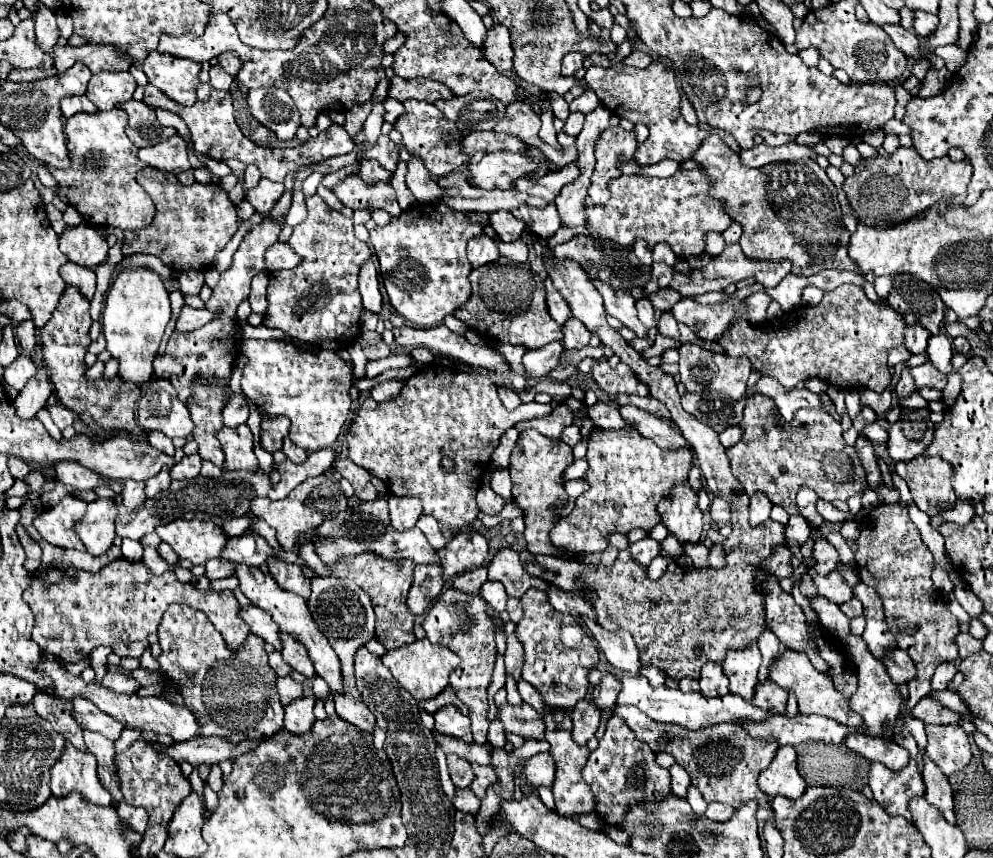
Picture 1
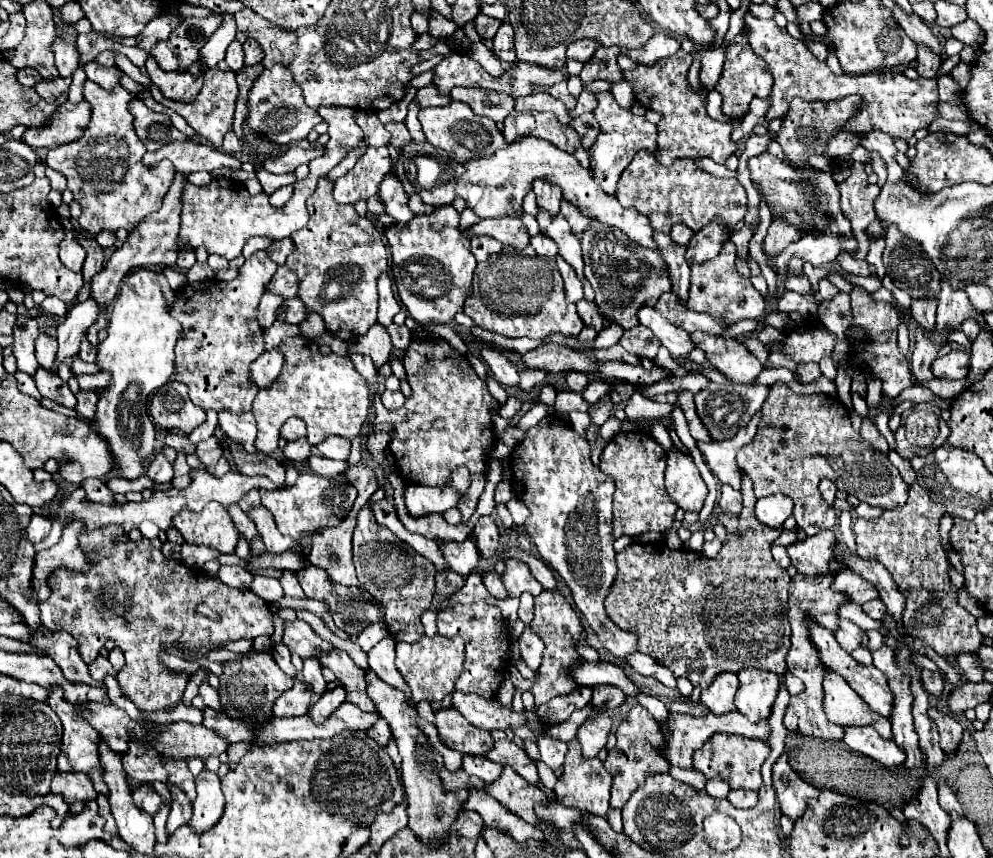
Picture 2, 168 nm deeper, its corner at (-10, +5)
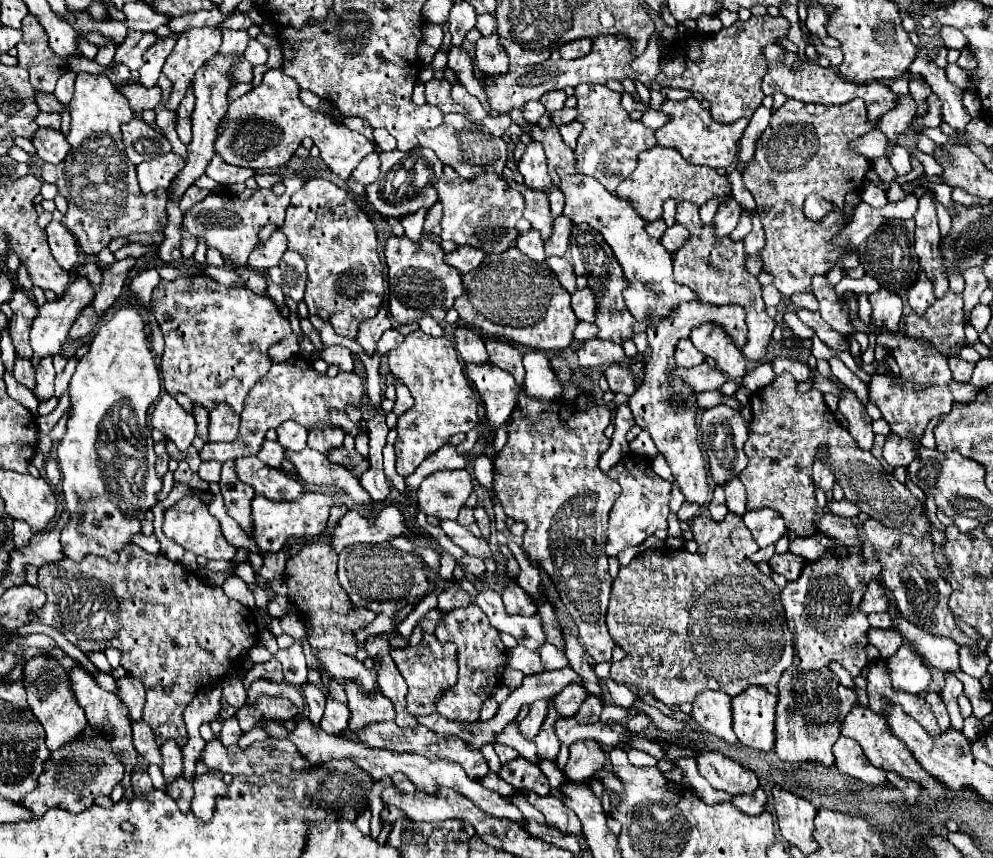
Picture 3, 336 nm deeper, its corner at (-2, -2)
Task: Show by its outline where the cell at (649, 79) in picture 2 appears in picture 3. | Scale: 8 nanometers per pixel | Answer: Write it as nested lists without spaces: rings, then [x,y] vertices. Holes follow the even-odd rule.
[[[685,99],[685,101],[665,101],[663,111],[669,113],[673,119],[661,127],[659,131],[655,131],[657,143],[663,147],[673,147],[677,149],[689,163],[693,165],[707,165],[713,169],[719,167],[731,167],[737,159],[737,145],[743,137],[743,131],[749,125],[749,119],[739,119],[733,125],[719,125],[711,119],[709,111],[701,107],[701,103],[697,99]]]

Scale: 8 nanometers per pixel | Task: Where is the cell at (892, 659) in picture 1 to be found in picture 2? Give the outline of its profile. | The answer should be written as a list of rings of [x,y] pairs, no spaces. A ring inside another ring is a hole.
[[[921,670],[921,680],[923,680],[923,688],[933,694],[933,696],[943,696],[943,678],[941,674],[933,674],[931,670]]]

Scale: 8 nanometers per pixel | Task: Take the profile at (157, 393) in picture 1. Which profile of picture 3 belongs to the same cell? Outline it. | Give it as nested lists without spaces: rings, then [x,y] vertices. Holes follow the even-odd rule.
[[[165,393],[161,401],[155,405],[151,423],[181,451],[185,451],[197,437],[195,417],[189,411],[185,411],[169,393]]]

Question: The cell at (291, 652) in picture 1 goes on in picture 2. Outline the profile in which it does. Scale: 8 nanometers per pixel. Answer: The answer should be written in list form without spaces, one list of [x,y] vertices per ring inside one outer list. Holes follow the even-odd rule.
[[[309,656],[309,658],[303,660],[303,672],[301,672],[301,676],[303,676],[303,682],[305,682],[315,694],[321,696],[321,694],[325,692],[327,682],[325,682],[325,678],[323,678],[323,674],[321,674],[321,664],[319,664],[313,656]]]

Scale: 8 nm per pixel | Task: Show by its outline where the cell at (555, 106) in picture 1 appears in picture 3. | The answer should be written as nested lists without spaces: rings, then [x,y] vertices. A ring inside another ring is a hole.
[[[555,89],[555,91],[545,93],[545,95],[543,95],[539,101],[543,103],[543,107],[545,107],[547,111],[557,111],[557,109],[563,109],[565,99],[567,99],[565,91],[563,91],[563,89]]]

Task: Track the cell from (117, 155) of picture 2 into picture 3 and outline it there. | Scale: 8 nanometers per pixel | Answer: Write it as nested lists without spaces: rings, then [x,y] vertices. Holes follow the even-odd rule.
[[[77,73],[75,97],[69,105],[71,113],[71,151],[59,165],[45,163],[41,177],[53,183],[67,199],[69,211],[65,227],[75,235],[79,247],[87,255],[97,255],[115,237],[129,237],[131,233],[163,233],[167,227],[167,191],[157,189],[151,197],[143,195],[137,183],[135,165],[129,161],[121,137],[121,123],[135,115],[123,95],[117,93],[105,75]]]

